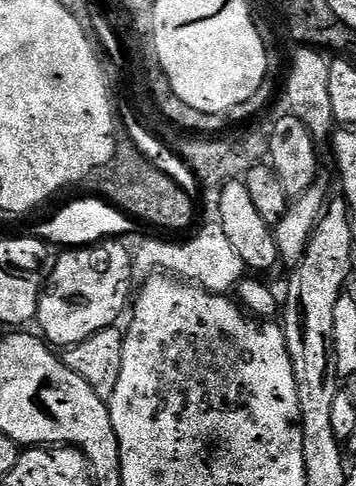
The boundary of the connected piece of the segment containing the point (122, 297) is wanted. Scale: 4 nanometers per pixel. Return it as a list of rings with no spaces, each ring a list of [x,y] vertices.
[[[102,241],[66,250],[61,253],[65,255],[58,257],[57,264],[55,259],[53,272],[51,267],[47,275],[48,290],[41,296],[35,320],[36,326],[41,326],[40,334],[54,348],[79,345],[87,337],[95,337],[95,333],[114,326],[117,318],[126,314],[135,283],[133,287],[133,259],[121,243],[124,242]]]

